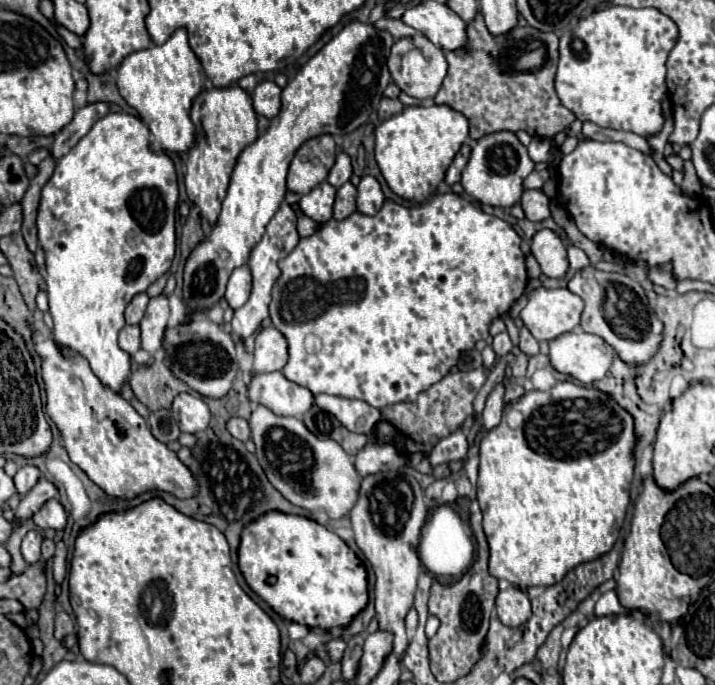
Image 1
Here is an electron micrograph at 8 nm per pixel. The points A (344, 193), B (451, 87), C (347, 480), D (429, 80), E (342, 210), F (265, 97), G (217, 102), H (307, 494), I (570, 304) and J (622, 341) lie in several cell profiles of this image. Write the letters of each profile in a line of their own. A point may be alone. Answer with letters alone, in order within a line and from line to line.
A E
B
C H
D
F
G
I
J

